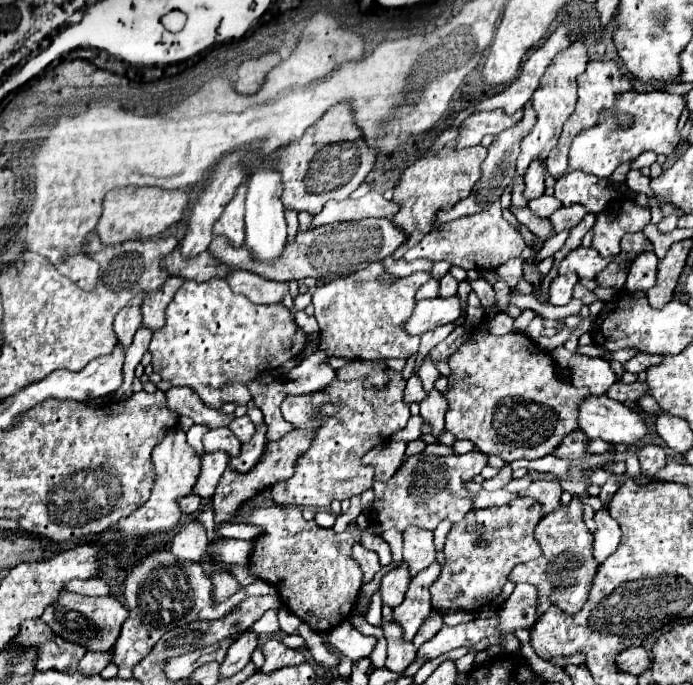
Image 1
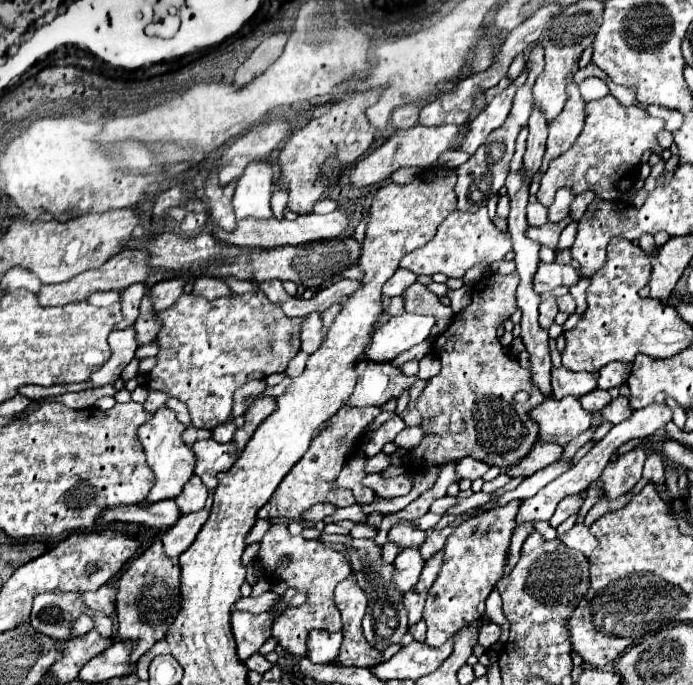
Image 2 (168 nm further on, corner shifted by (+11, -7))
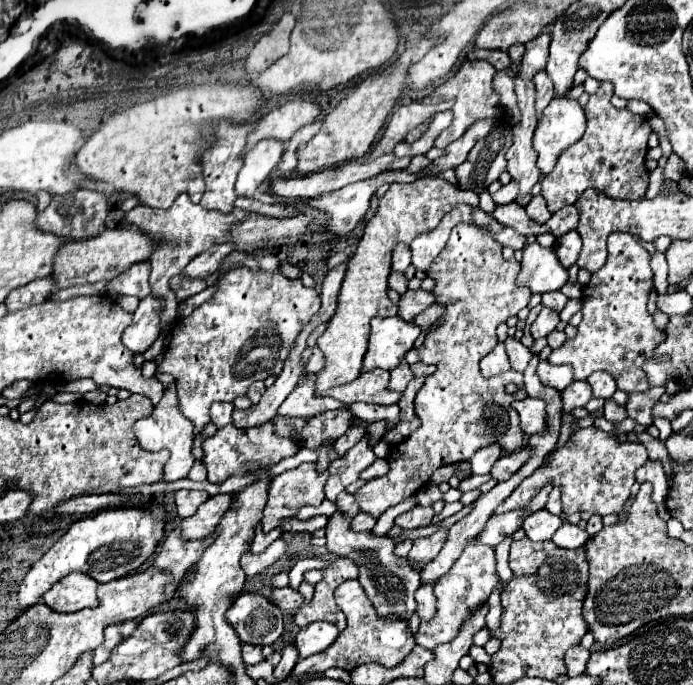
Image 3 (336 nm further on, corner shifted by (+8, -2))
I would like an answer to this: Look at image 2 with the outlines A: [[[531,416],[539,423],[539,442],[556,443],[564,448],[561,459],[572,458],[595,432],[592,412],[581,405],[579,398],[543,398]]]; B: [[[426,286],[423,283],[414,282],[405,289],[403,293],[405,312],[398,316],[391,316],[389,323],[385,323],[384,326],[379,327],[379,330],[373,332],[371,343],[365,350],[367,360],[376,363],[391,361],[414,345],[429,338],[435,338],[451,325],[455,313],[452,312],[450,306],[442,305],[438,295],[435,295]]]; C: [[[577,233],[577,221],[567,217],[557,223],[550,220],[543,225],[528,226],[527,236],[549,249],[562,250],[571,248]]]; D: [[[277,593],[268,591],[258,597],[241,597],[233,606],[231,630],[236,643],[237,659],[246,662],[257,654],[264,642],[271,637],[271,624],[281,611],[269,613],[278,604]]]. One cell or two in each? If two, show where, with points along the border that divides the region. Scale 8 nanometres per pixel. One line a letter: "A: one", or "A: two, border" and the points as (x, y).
A: two, border (592, 427), (577, 437), (563, 447)
B: two, border (405, 312), (431, 314), (435, 318), (435, 325), (430, 331), (431, 337)
C: two, border (572, 220), (561, 231), (557, 249)
D: two, border (233, 611), (247, 611), (254, 614), (268, 612)

